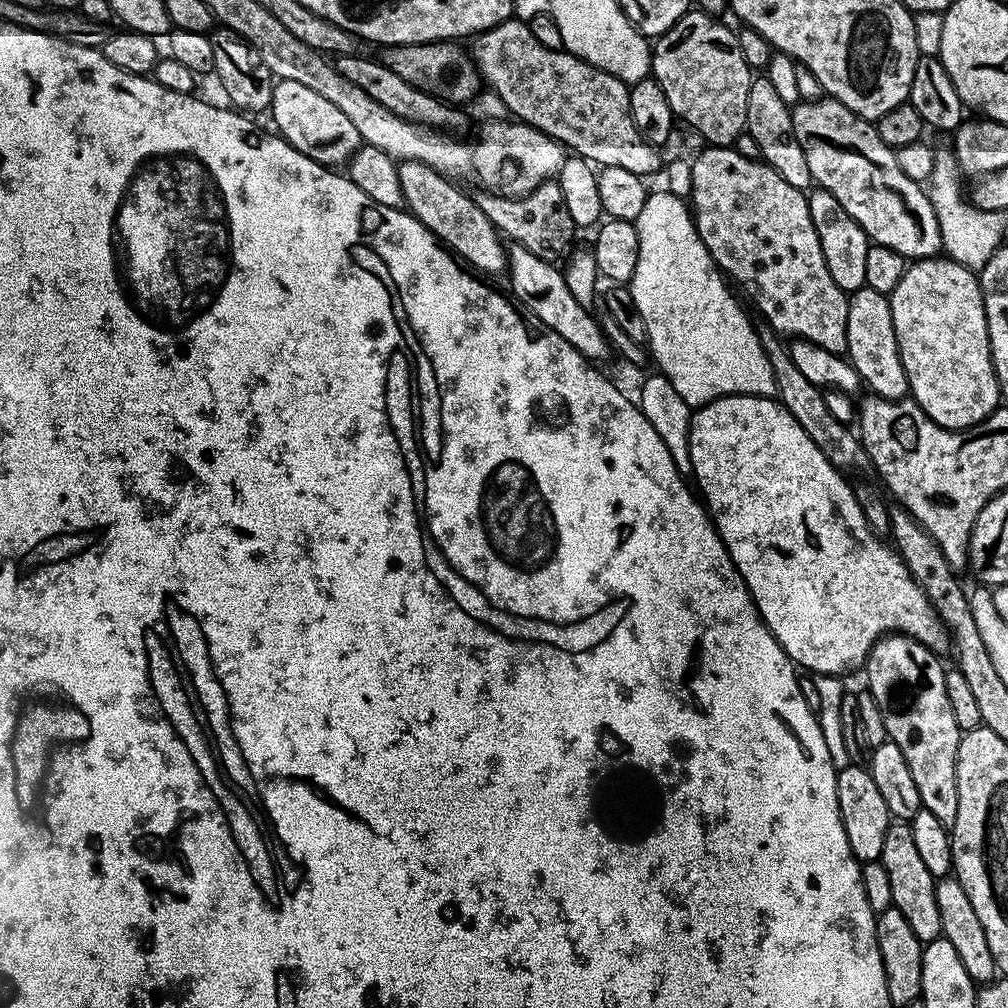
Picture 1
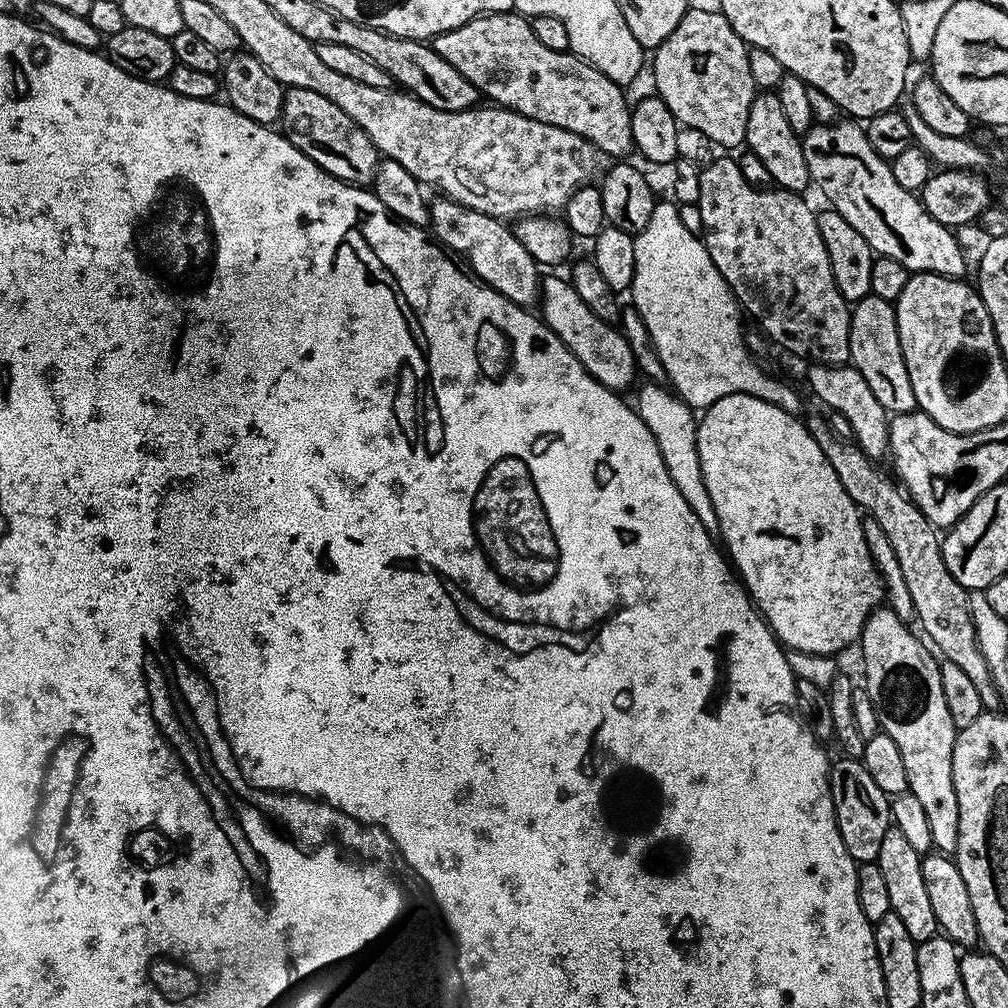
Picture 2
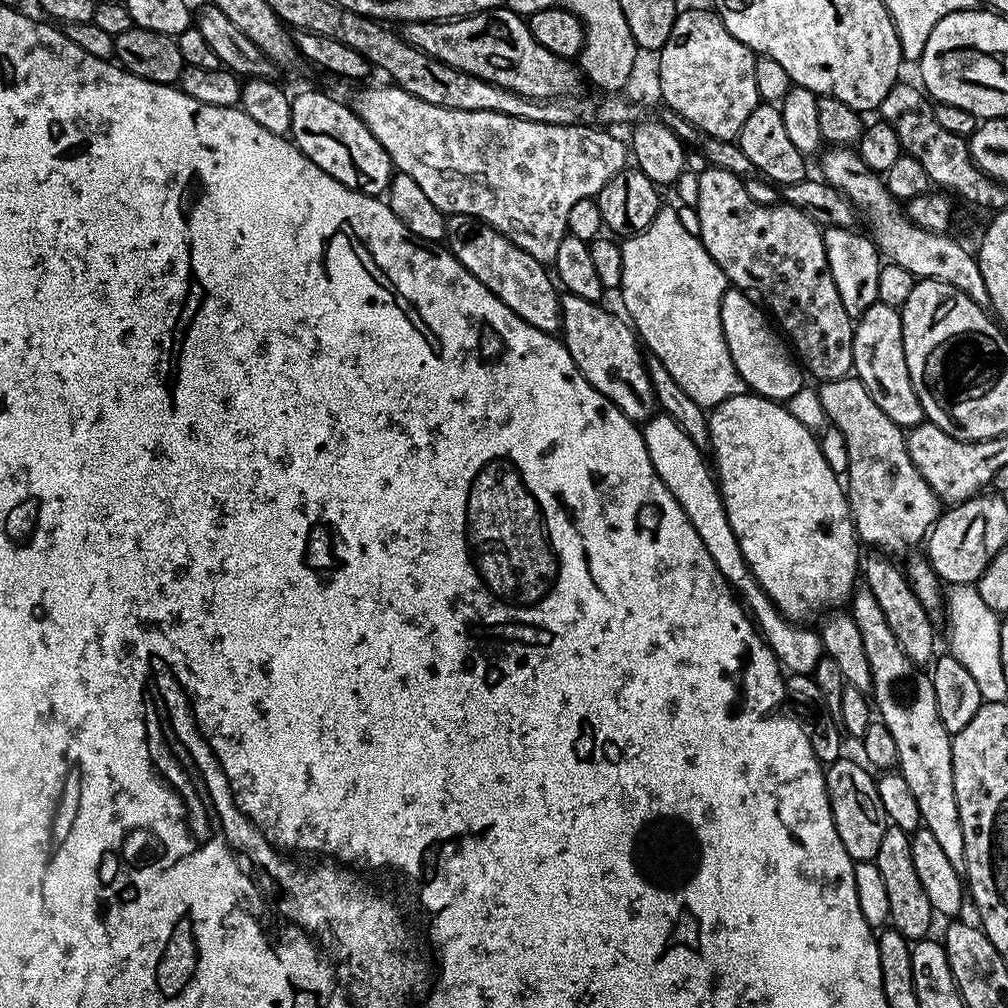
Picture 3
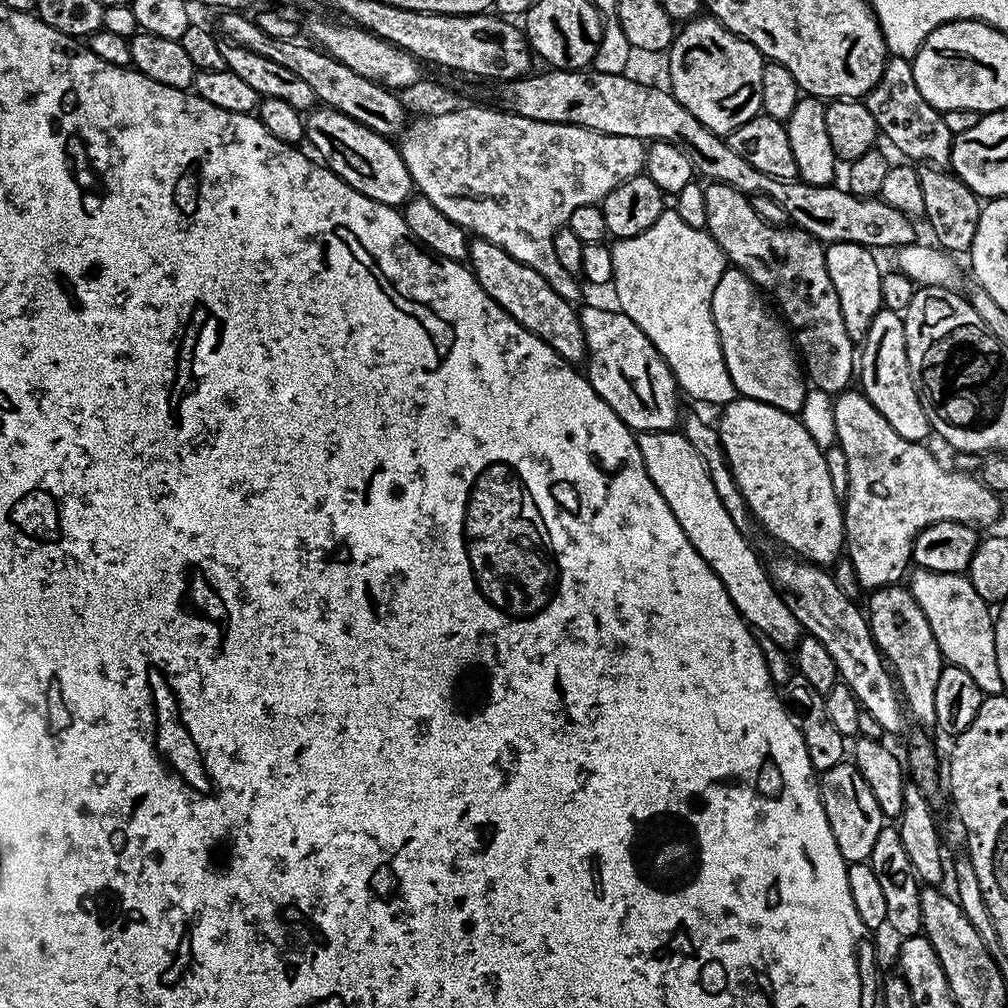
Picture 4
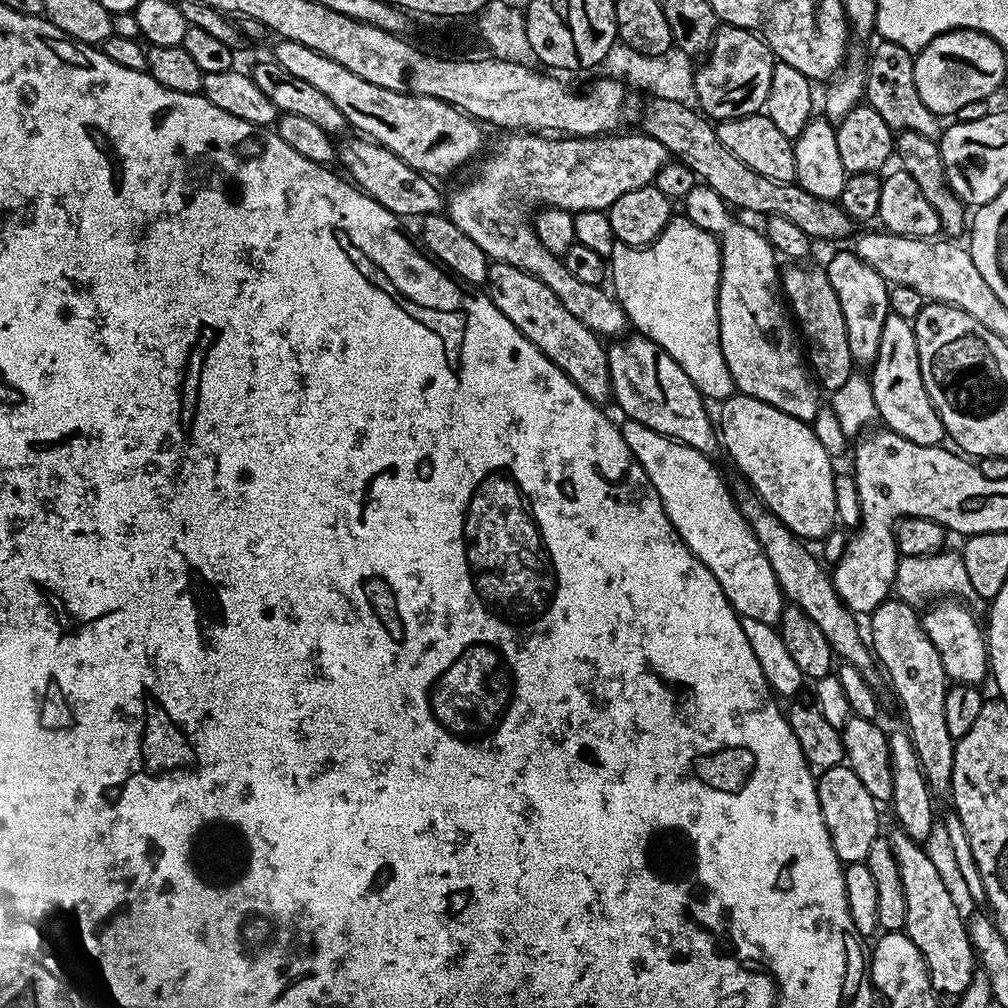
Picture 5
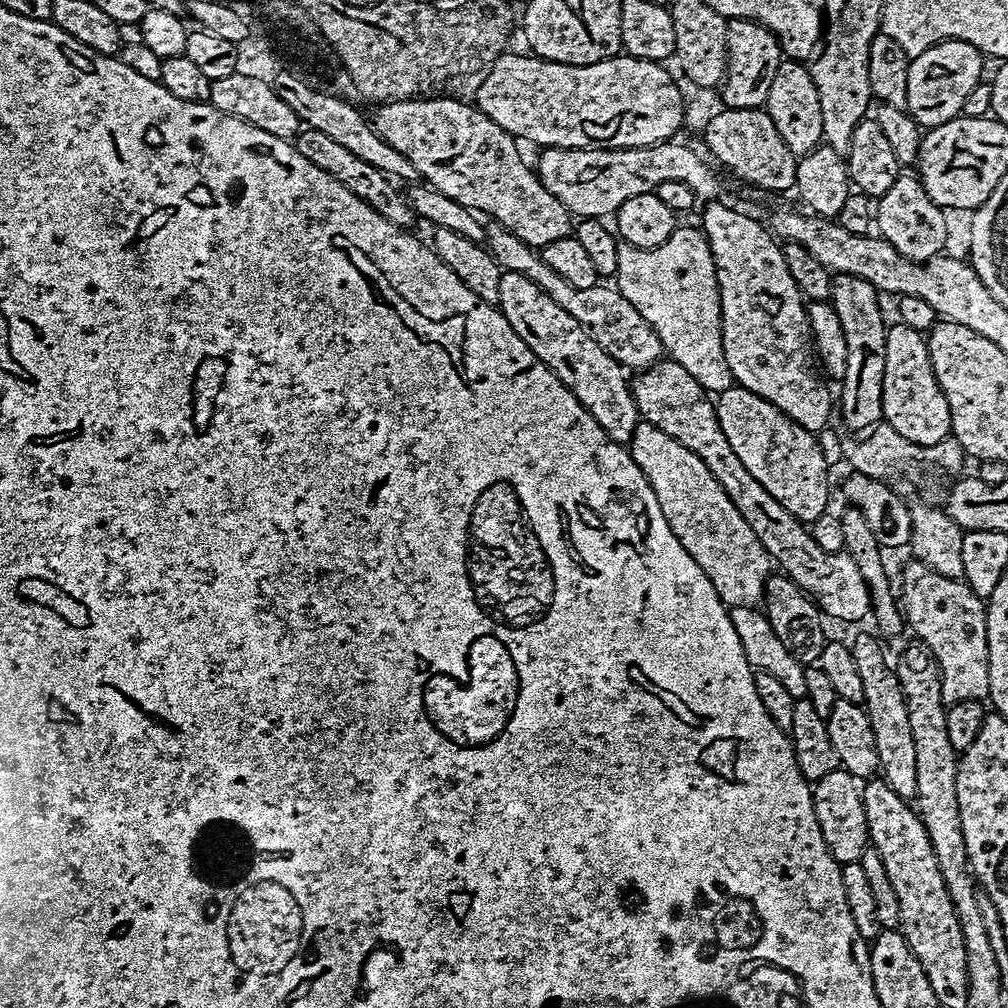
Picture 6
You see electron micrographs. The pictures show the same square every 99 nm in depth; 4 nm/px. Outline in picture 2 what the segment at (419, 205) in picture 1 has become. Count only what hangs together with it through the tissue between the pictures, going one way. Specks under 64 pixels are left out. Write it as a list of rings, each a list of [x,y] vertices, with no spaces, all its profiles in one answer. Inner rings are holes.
[[[433,199],[430,204],[430,228],[435,239],[462,258],[463,263],[489,288],[510,298],[510,302],[521,306],[535,305],[542,272],[526,246],[518,242],[515,231],[509,225],[507,228],[503,219],[482,214],[457,200],[436,199],[440,200]]]

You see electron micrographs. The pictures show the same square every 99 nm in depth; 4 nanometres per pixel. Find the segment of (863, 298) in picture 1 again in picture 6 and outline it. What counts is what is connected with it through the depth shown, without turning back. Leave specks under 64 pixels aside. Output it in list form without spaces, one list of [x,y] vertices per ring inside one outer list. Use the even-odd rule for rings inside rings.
[[[899,322],[893,324],[893,328],[891,325],[884,334],[886,374],[882,374],[883,423],[894,426],[894,430],[911,444],[934,446],[949,439],[952,431],[950,406],[932,369],[925,333],[910,330],[910,326]]]

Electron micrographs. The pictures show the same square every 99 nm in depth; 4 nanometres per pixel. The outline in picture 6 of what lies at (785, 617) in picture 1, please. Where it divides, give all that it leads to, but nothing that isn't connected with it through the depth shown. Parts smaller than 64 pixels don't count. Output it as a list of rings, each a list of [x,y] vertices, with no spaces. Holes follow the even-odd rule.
[[[739,386],[719,393],[714,403],[716,417],[722,426],[722,434],[726,434],[726,442],[730,442],[730,450],[738,454],[742,466],[746,466],[746,470],[766,486],[768,493],[790,510],[794,519],[811,522],[829,511],[830,465],[825,462],[819,439],[813,433],[795,424],[785,412],[779,412],[758,394]]]

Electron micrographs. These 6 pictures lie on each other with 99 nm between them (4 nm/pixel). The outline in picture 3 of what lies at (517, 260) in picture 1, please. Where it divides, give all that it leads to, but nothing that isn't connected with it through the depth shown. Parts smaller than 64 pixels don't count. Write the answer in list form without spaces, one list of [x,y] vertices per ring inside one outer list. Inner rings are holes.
[[[565,295],[560,301],[562,339],[578,370],[626,418],[637,422],[649,420],[657,411],[656,395],[644,365],[645,353],[631,323],[623,315],[607,312],[599,303]]]

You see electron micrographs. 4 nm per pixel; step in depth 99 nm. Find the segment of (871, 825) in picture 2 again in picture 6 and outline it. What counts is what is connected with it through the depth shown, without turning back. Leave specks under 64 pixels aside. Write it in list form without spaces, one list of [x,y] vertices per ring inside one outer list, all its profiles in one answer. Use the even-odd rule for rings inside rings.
[[[837,770],[826,774],[826,778],[815,781],[811,789],[816,821],[822,830],[822,838],[830,854],[841,866],[857,863],[863,852],[870,846],[861,785],[849,772]]]

